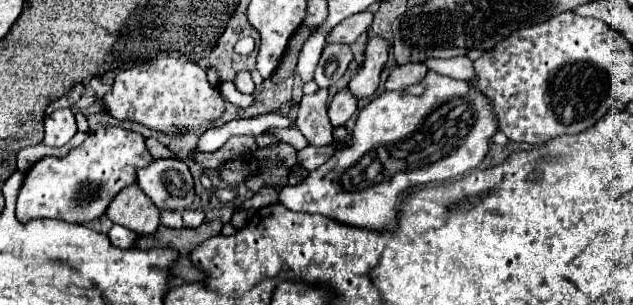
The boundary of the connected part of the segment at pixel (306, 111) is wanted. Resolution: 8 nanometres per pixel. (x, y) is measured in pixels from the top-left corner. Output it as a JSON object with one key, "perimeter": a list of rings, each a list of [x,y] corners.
{"perimeter":[[[319,89],[313,95],[303,95],[295,125],[309,145],[329,145],[333,141],[334,128],[325,109],[327,95],[327,89]]]}

